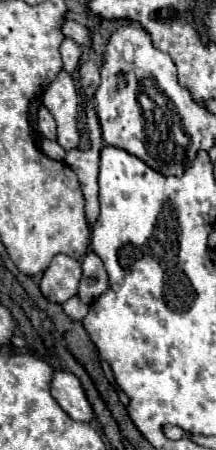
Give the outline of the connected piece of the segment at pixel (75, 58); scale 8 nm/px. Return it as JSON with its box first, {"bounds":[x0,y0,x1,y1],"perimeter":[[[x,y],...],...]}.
{"bounds":[61,40,83,74],"perimeter":[[[65,40],[61,44],[61,56],[63,56],[63,70],[69,72],[69,74],[75,74],[79,64],[81,64],[81,54],[83,54],[83,48],[79,44],[75,44],[73,40]]]}

